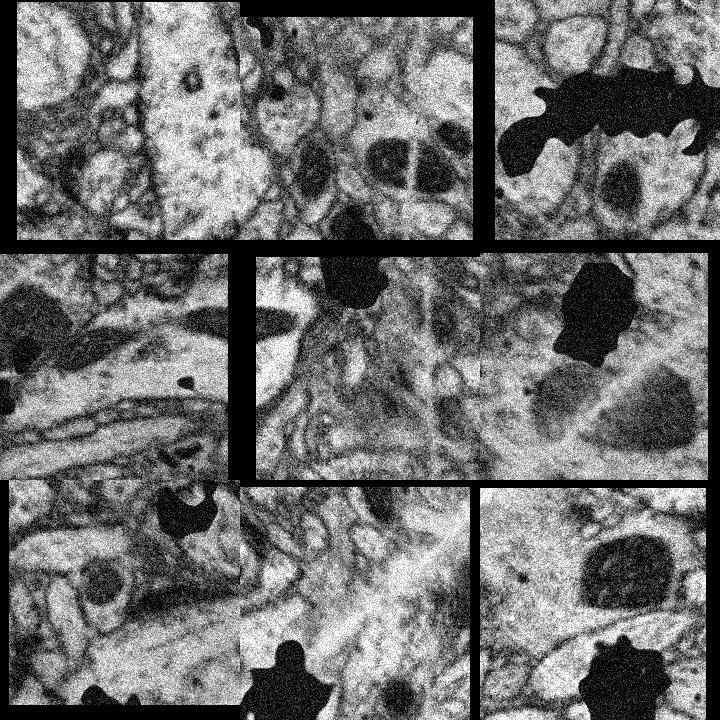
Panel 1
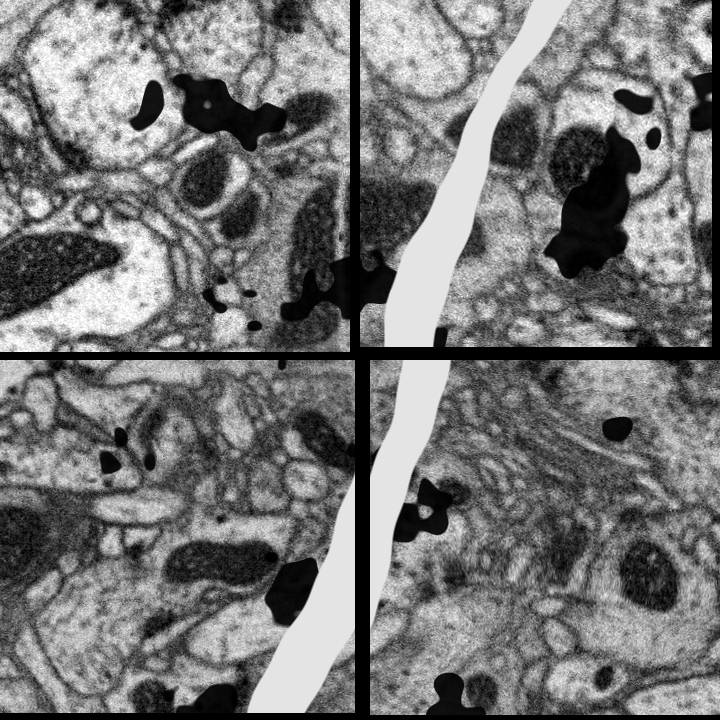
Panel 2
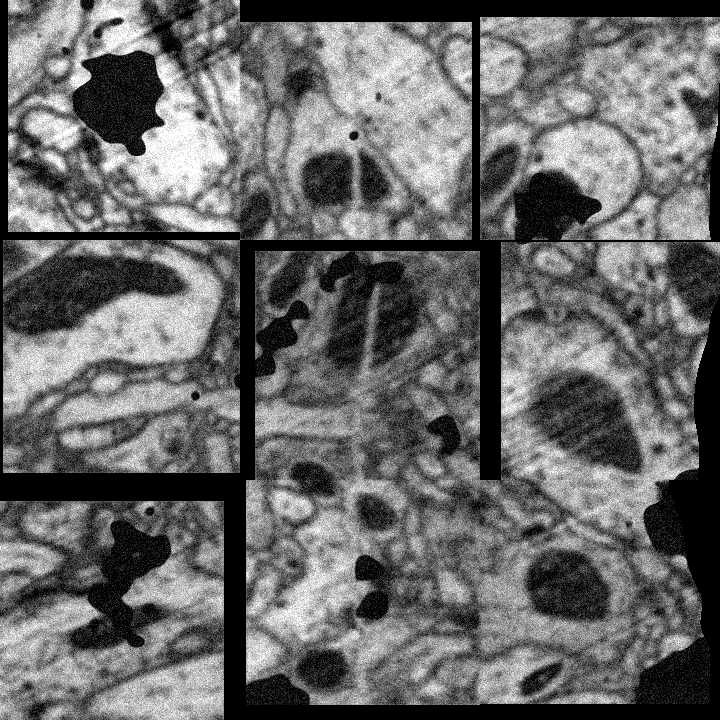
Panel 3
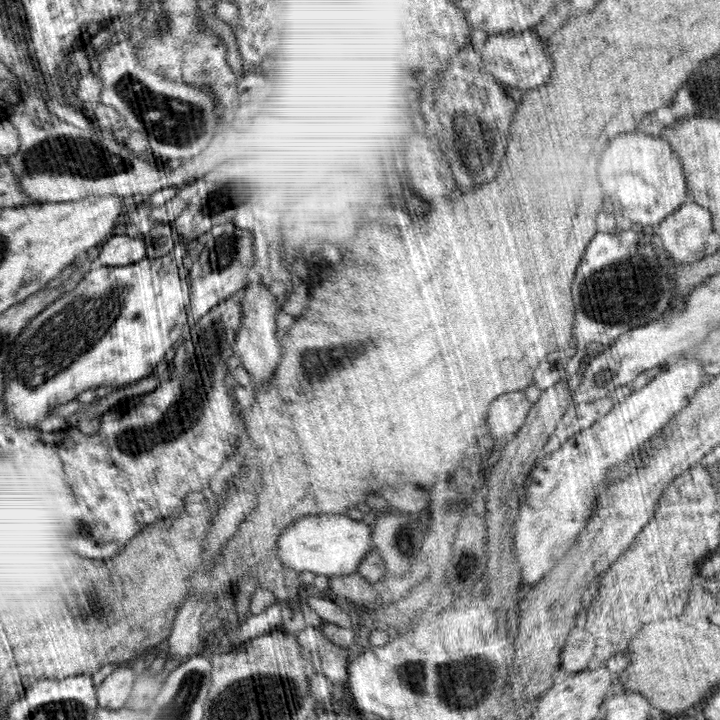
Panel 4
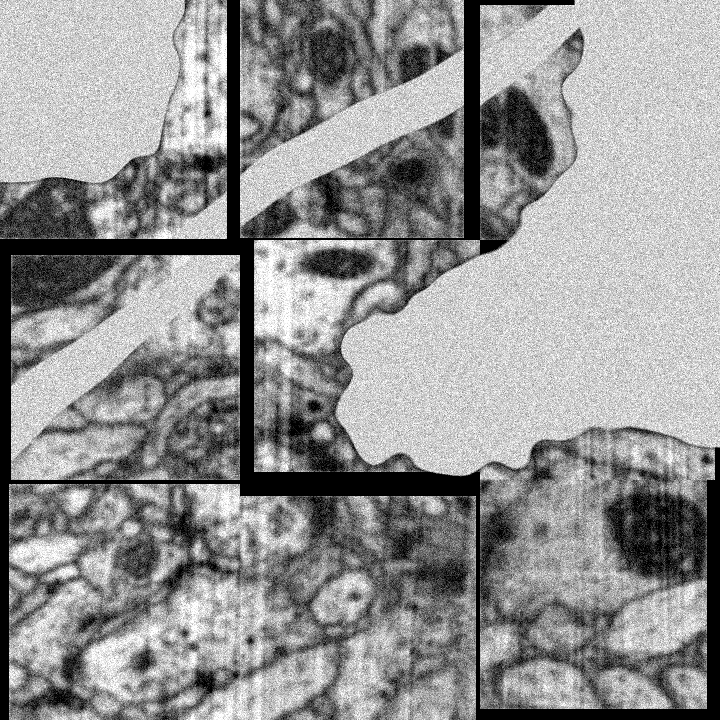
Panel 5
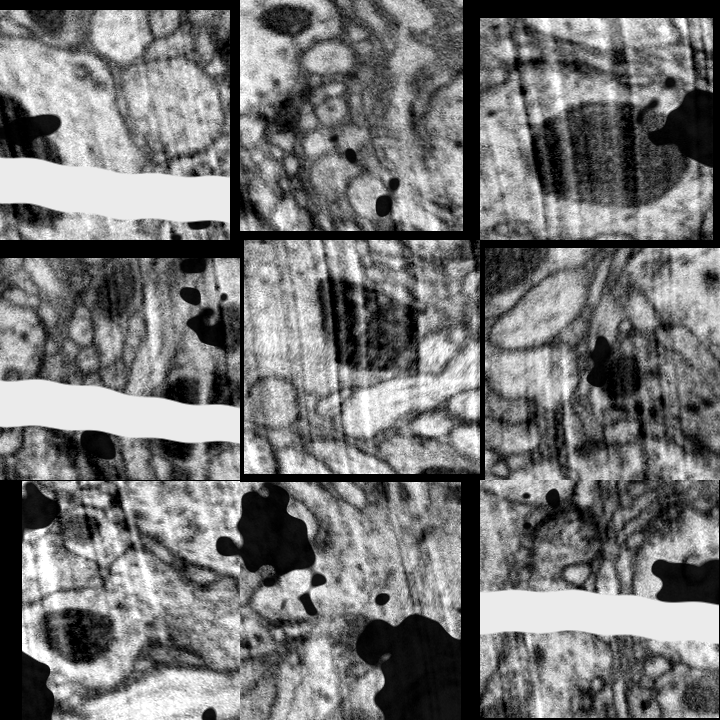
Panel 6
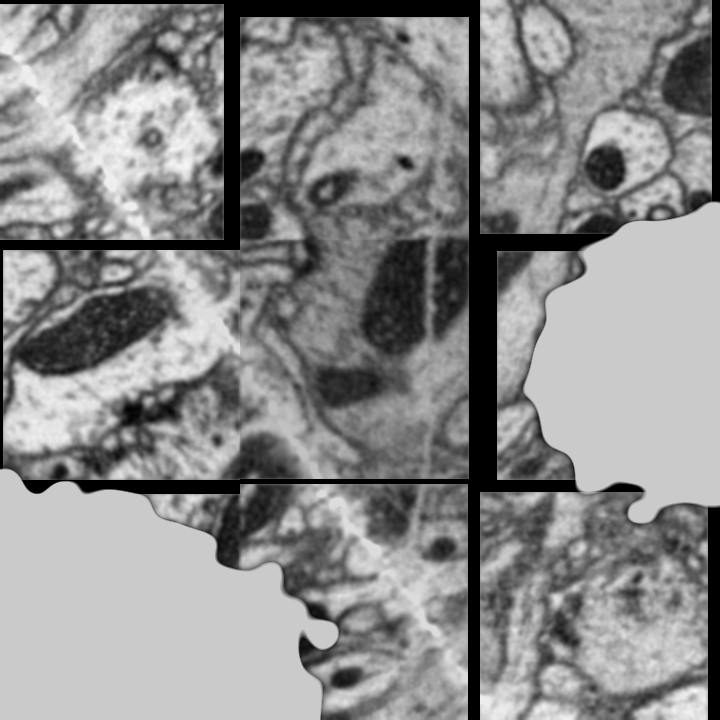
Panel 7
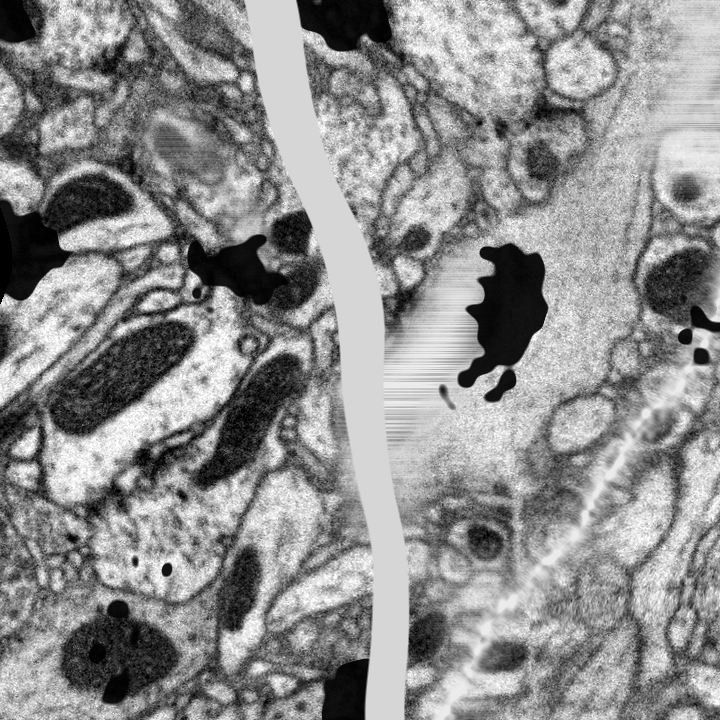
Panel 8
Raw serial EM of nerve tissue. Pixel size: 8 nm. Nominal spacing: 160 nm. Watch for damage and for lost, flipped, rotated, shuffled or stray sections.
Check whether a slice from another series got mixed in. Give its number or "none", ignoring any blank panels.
none

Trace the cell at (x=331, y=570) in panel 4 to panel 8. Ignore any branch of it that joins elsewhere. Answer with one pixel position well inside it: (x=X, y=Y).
(x=365, y=571)

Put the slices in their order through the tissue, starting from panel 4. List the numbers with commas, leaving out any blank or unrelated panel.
4, 8, 7, 2, 3, 1, 5, 6

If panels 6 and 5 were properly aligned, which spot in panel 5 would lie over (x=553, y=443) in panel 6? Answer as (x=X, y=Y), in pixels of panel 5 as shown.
(x=146, y=454)

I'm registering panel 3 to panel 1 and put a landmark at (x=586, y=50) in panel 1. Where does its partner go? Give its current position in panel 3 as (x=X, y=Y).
(x=519, y=72)

